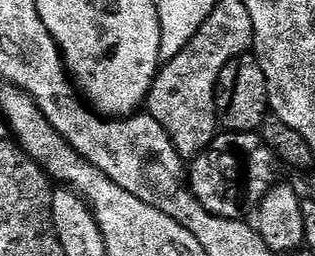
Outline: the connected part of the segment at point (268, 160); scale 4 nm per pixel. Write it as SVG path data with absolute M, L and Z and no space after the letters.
M219 132L214 142L200 152L191 166L190 190L197 200L210 214L222 218L242 219L243 214L258 211L263 197L276 185L275 153L264 144L258 133L236 134L234 132Z

